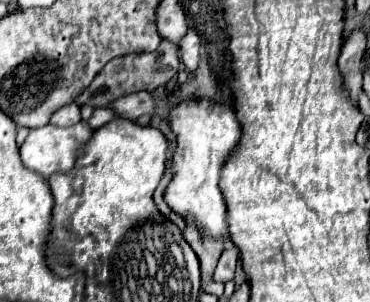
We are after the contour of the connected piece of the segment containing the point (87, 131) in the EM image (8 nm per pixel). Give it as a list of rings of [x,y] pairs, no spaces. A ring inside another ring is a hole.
[[[80,121],[72,127],[54,127],[54,125],[46,125],[40,129],[32,129],[26,137],[26,141],[20,147],[20,155],[22,155],[22,163],[40,173],[44,179],[48,179],[52,173],[58,171],[68,171],[72,169],[72,163],[76,159],[78,149],[92,137],[92,129],[86,125],[86,121]]]

